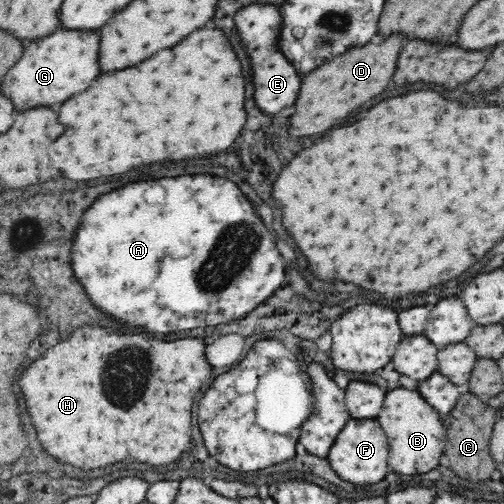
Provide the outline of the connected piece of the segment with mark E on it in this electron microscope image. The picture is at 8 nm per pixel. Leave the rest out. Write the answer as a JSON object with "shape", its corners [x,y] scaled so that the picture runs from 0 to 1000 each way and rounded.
{"shape":[[[500,8],[500,12],[480,16],[464,32],[464,44],[468,44],[476,75],[492,99],[492,111],[500,115],[500,131],[504,131],[500,159],[504,159],[504,175],[508,175],[508,190],[504,190],[508,206],[528,226],[548,226],[567,210],[583,210],[591,183],[595,183],[595,151],[552,95],[552,71],[556,71],[556,52],[560,52],[556,20],[540,8],[524,8],[524,12]]]}

